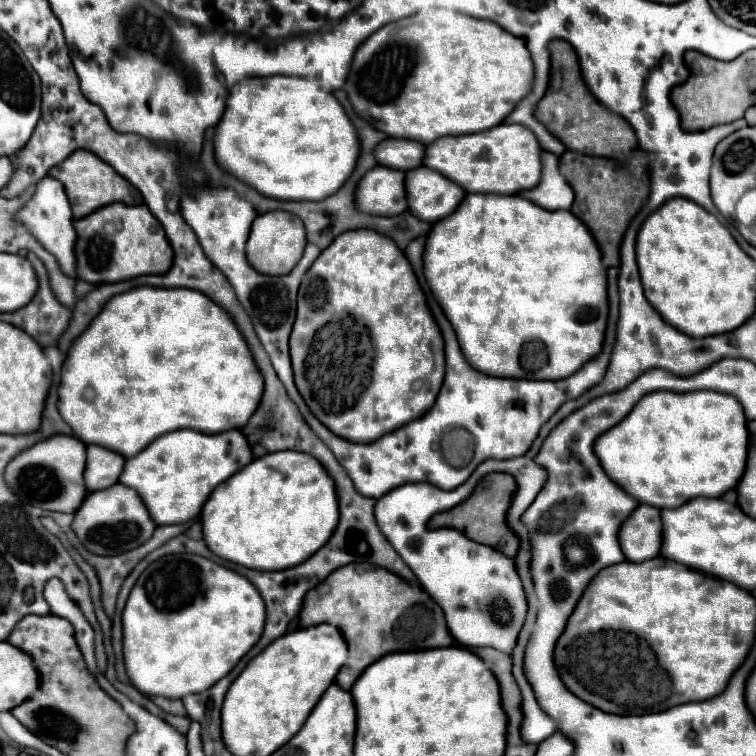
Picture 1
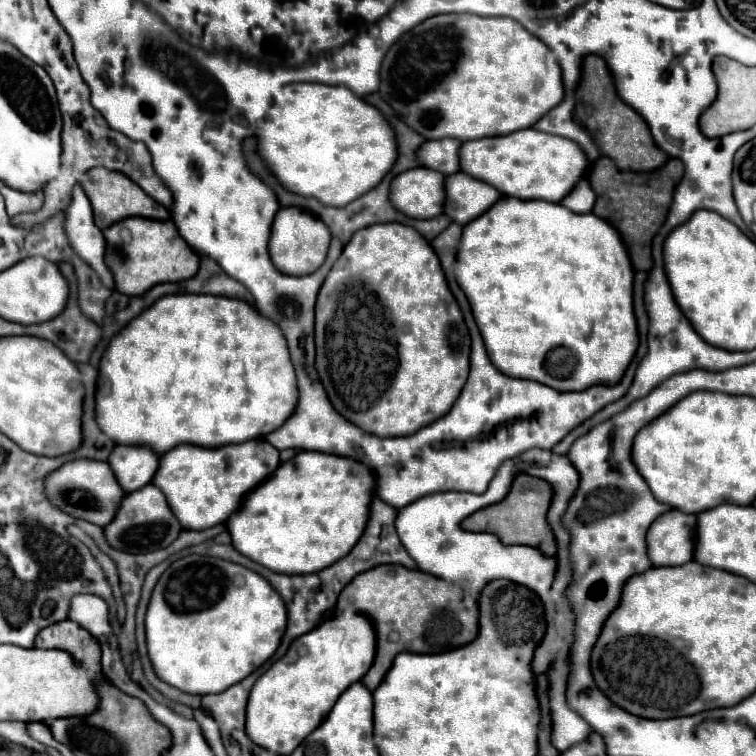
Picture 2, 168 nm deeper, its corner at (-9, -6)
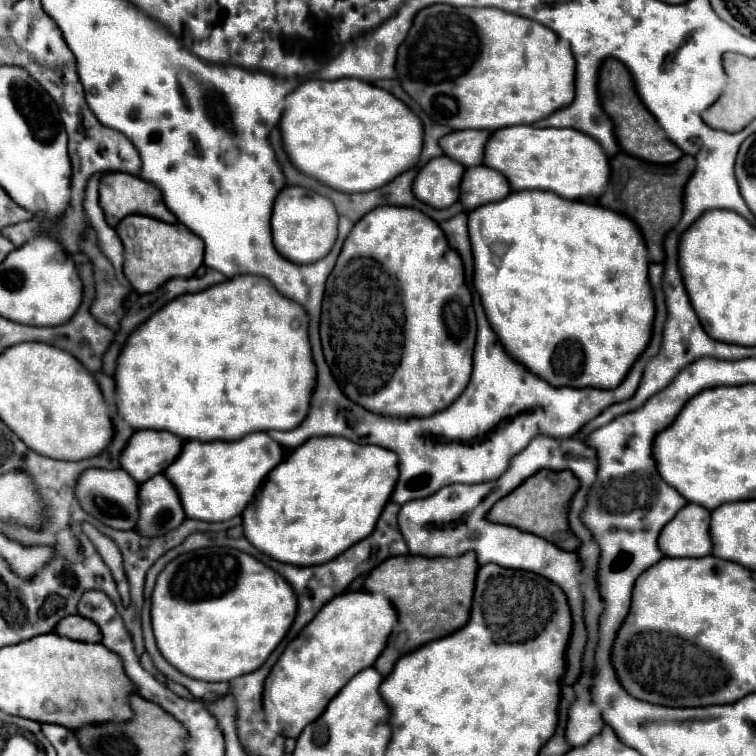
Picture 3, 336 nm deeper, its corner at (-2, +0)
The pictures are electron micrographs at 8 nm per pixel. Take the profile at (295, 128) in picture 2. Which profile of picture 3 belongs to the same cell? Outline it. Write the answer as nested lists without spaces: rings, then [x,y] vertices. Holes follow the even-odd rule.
[[[308,79],[286,95],[280,117],[282,145],[290,163],[304,175],[342,193],[378,189],[406,169],[412,169],[422,151],[420,119],[394,95],[360,79]]]

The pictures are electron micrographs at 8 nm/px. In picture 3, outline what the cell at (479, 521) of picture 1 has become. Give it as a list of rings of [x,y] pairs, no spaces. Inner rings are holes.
[[[542,469],[542,471],[534,473],[532,477],[528,477],[512,493],[508,493],[500,501],[496,501],[494,507],[488,511],[486,519],[492,523],[518,527],[520,531],[544,537],[546,541],[554,543],[556,547],[560,547],[564,551],[574,551],[578,547],[578,539],[574,537],[574,533],[568,527],[566,513],[568,513],[568,503],[570,503],[576,489],[578,489],[578,479],[570,471]]]

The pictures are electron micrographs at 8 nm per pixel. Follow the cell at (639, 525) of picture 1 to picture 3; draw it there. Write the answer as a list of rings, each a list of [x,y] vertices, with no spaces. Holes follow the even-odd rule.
[[[688,503],[684,505],[676,517],[664,525],[658,535],[658,547],[668,557],[702,557],[710,553],[710,535],[706,535],[706,523],[710,519],[710,511],[702,505]]]

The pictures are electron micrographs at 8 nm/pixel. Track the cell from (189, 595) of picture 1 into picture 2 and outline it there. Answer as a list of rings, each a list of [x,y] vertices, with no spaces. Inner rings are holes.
[[[187,555],[171,563],[153,589],[145,617],[147,649],[165,683],[195,695],[219,693],[277,651],[285,621],[285,603],[265,577],[219,557]]]

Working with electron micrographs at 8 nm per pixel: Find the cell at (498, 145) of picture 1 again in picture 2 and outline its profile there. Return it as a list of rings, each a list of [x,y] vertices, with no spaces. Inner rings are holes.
[[[521,129],[501,137],[465,141],[461,147],[461,171],[493,185],[503,195],[521,199],[559,203],[587,175],[589,165],[583,149],[575,141],[537,129]]]

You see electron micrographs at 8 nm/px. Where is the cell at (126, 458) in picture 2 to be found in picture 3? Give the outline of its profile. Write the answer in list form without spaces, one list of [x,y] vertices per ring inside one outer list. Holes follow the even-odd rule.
[[[136,431],[120,453],[120,467],[134,477],[136,483],[144,483],[146,479],[162,473],[164,467],[176,459],[180,447],[180,439],[162,435],[162,431]]]

